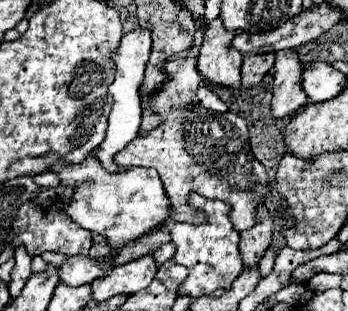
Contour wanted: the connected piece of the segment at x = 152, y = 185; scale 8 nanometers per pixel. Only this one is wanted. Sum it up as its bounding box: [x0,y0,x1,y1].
[52,155,172,249]

